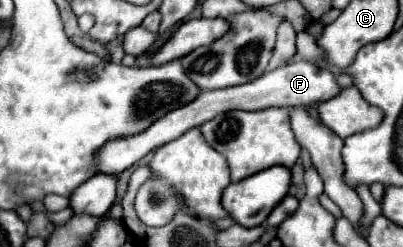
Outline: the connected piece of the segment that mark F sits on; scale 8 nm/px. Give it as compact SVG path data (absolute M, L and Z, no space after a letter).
M294 60L294 62L290 62L282 68L266 72L264 76L256 78L254 82L248 82L248 84L242 84L242 86L236 86L236 88L200 92L196 96L196 100L168 112L168 116L156 120L146 132L108 142L96 154L98 172L120 174L126 168L134 166L138 160L142 160L148 152L164 146L166 142L176 140L178 136L182 136L190 128L196 128L196 126L212 120L220 112L228 112L228 110L264 110L264 108L270 108L270 106L310 106L314 102L326 102L326 100L338 96L340 92L342 92L342 88L338 86L336 76L330 70L318 68L318 66L314 66L310 62L304 62L304 60Z

